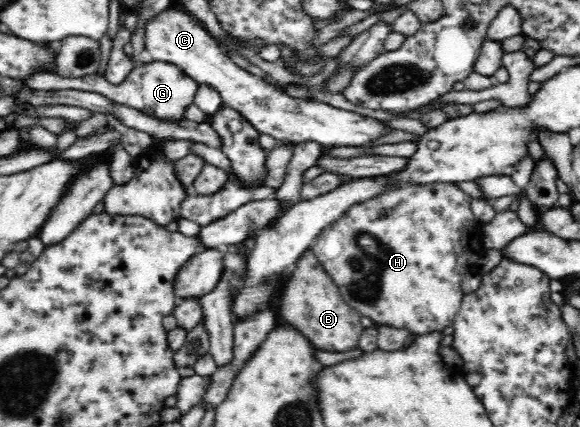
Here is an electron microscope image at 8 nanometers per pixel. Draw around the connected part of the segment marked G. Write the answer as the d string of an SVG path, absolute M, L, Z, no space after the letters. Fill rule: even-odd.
M161 61L144 63L135 67L120 85L108 83L106 78L96 74L96 72L84 77L62 78L50 71L30 76L24 85L30 89L78 89L100 93L116 103L124 104L150 117L168 122L186 120L186 110L195 103L195 95L199 88L196 81L189 78L178 66Z

